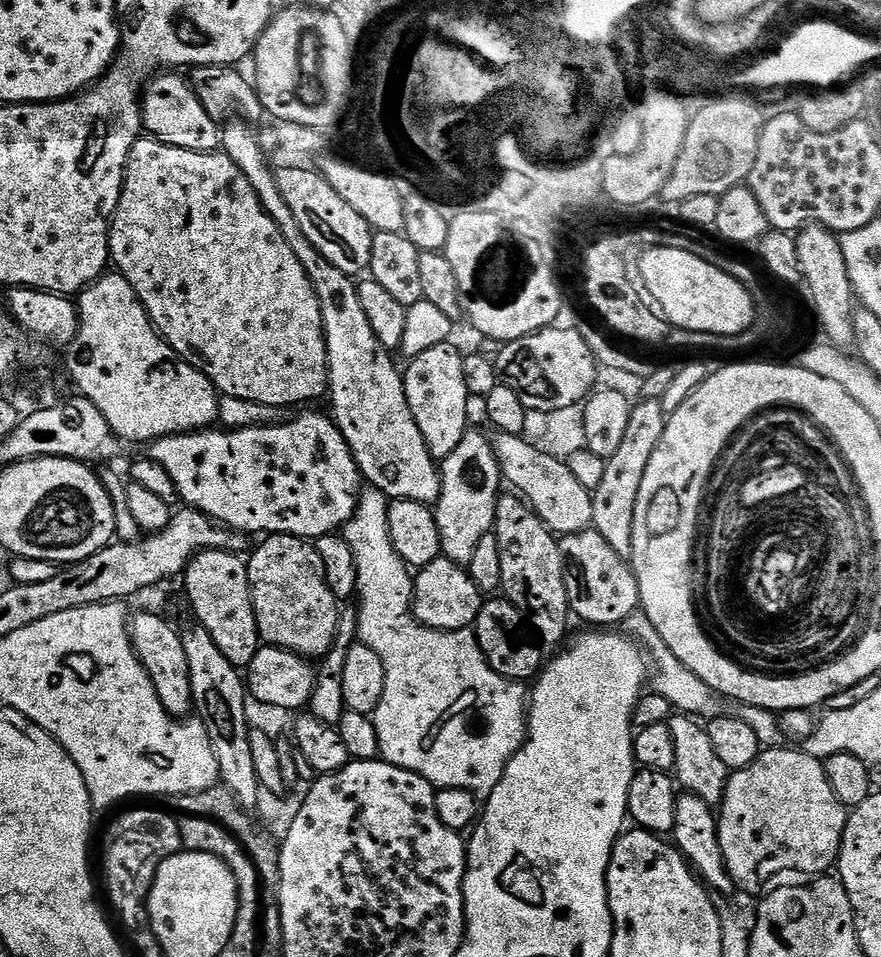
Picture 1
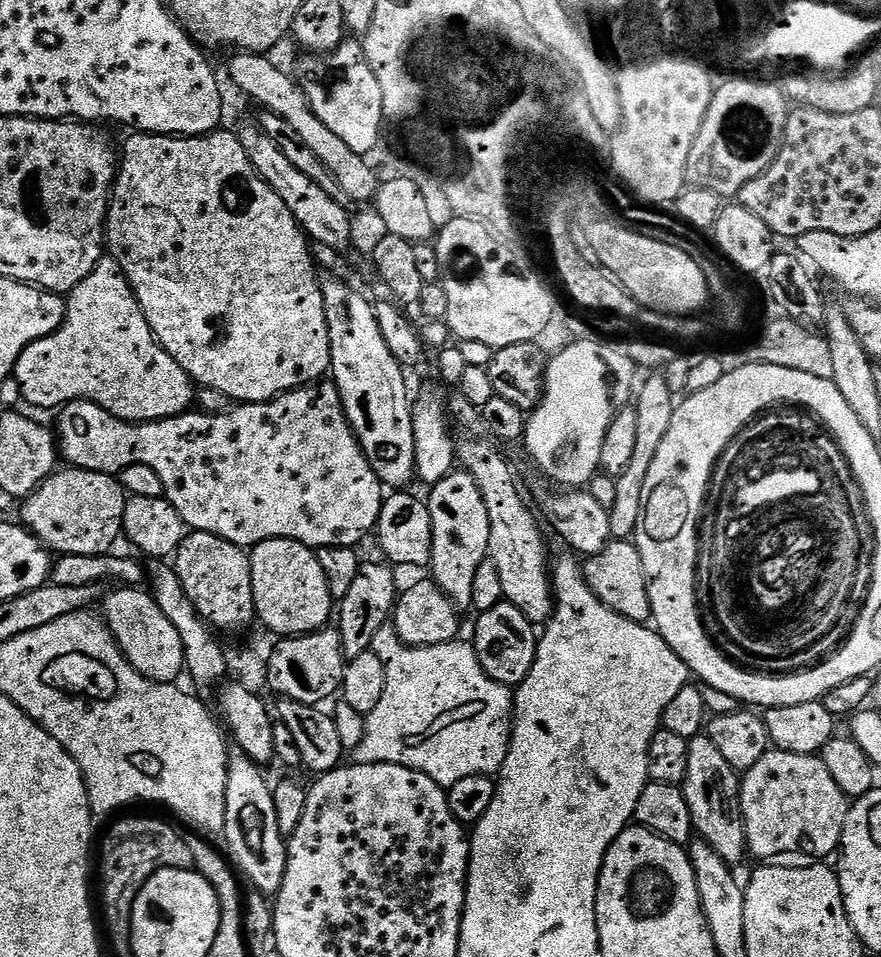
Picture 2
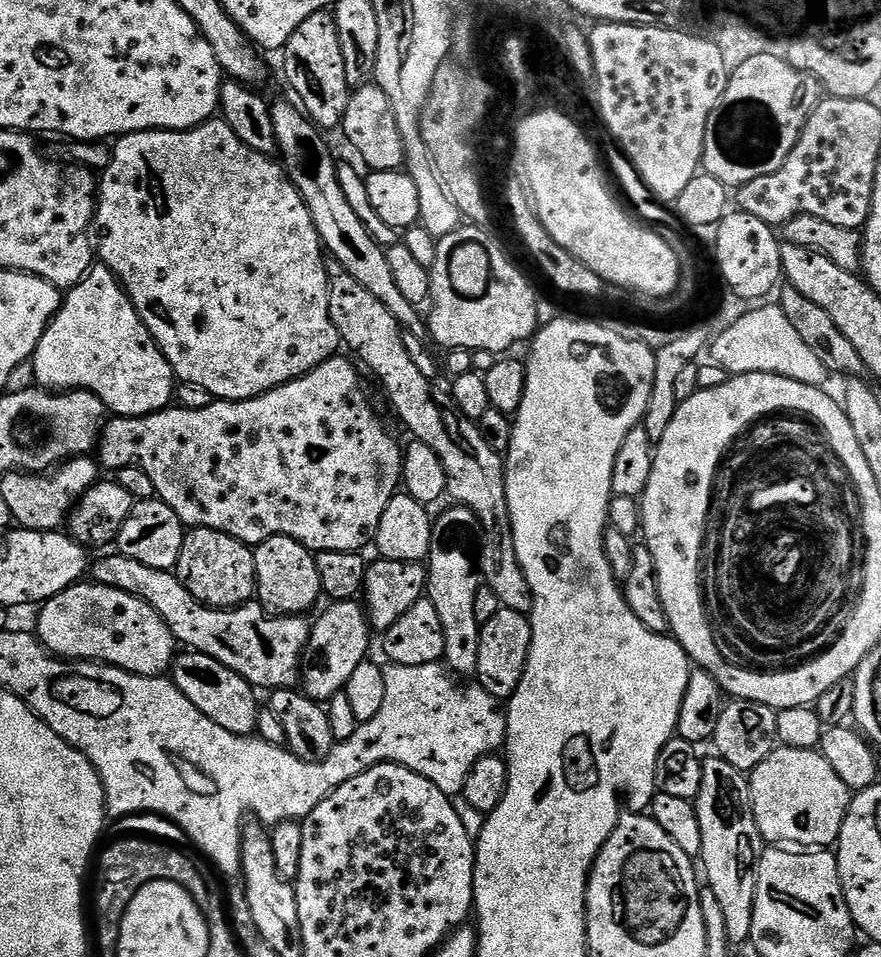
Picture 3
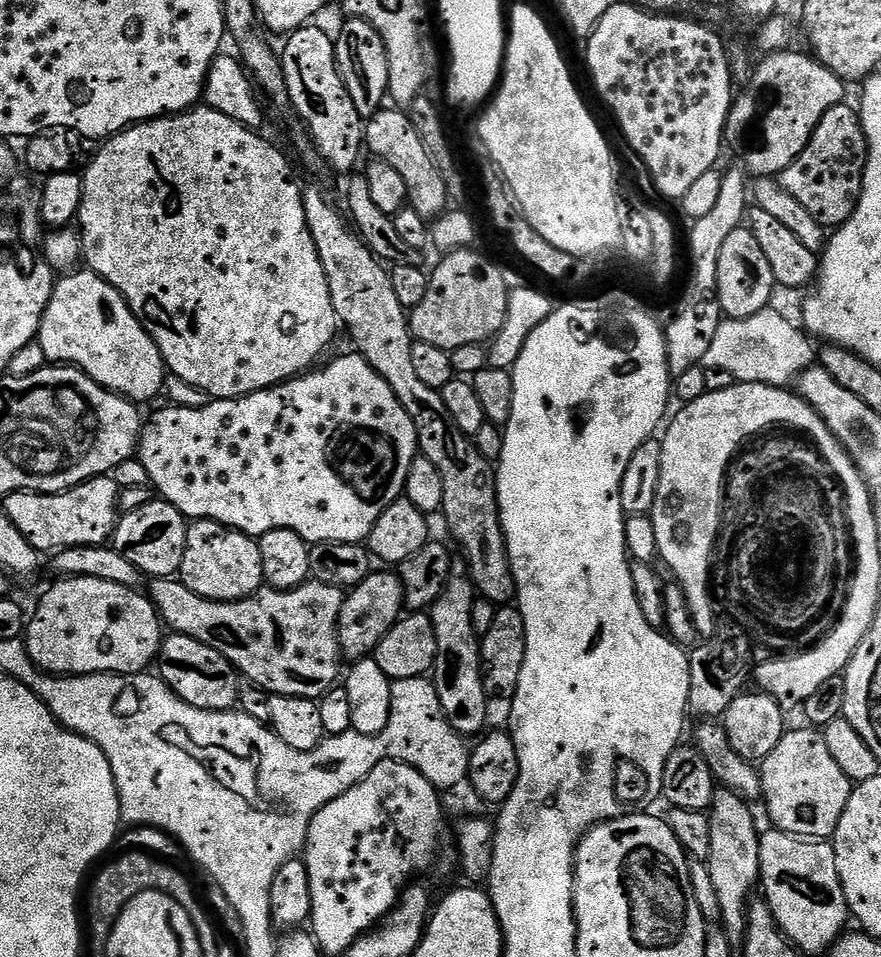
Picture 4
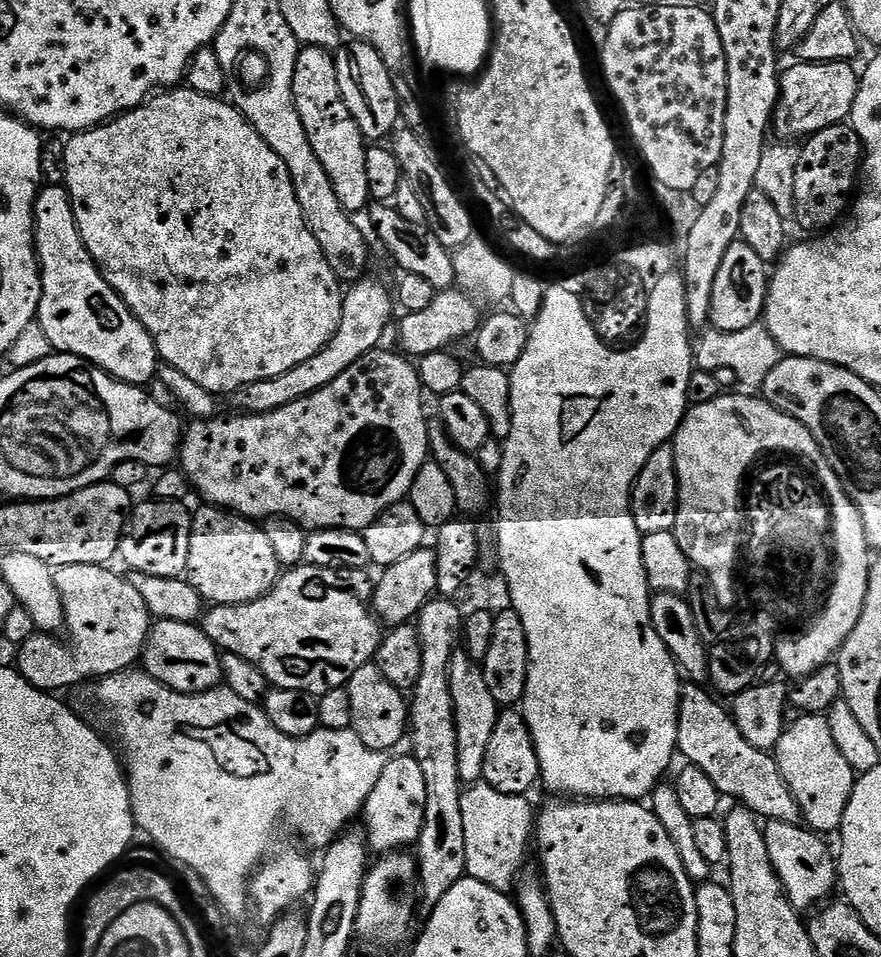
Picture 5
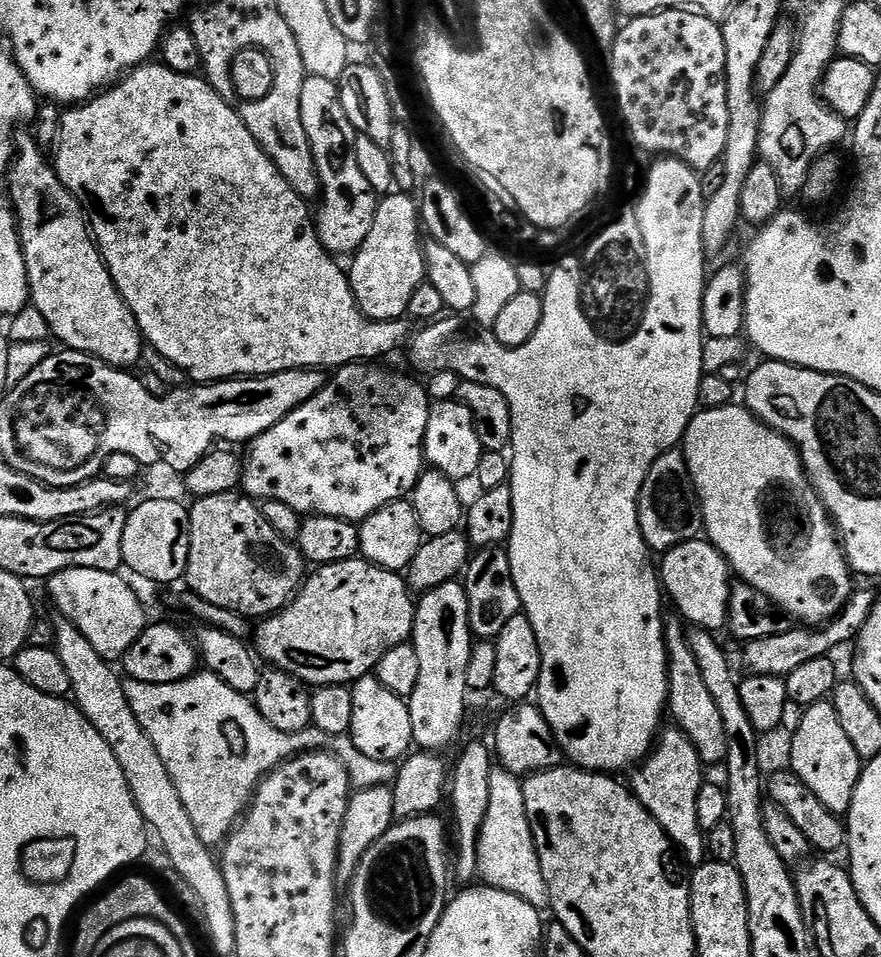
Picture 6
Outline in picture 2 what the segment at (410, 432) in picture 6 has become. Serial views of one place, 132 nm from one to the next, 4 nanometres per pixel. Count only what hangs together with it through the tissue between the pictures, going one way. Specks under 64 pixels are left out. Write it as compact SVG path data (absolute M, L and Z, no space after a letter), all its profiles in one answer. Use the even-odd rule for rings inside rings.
M331 382L306 384L292 392L284 392L275 400L267 400L264 404L240 404L215 414L209 414L203 410L189 410L183 416L171 416L165 420L133 422L120 420L114 414L102 410L102 406L89 400L70 400L59 409L58 415L60 417L56 420L54 436L58 441L59 455L65 465L81 468L87 472L107 472L109 474L119 474L126 466L135 464L150 466L150 470L154 470L154 474L158 474L158 478L162 478L164 499L170 501L174 510L178 510L178 514L184 519L184 523L189 529L197 532L209 532L218 538L226 538L226 542L234 542L245 550L255 548L263 540L273 540L274 538L302 542L307 548L313 550L326 546L356 548L359 545L359 540L367 532L371 533L380 520L380 511L386 499L385 485L381 484L378 474L374 474L362 446L356 441L356 436L352 433L352 427L349 426L344 413L342 398L338 394L336 385Z

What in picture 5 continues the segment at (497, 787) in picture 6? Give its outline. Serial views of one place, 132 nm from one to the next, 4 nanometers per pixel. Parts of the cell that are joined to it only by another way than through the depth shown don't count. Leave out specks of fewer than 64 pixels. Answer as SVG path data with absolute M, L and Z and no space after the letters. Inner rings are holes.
M486 783L469 784L461 791L462 827L466 833L466 873L471 879L486 882L486 886L498 889L499 892L511 893L517 887L516 875L528 856L528 840L534 836L534 812L527 795L501 794L494 786Z

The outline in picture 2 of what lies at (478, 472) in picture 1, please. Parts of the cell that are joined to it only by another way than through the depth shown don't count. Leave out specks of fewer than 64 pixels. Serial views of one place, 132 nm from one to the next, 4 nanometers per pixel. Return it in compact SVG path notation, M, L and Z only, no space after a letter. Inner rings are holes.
M454 470L442 482L431 485L426 503L432 523L431 579L454 602L457 610L472 608L474 574L484 560L489 559L490 514L486 514L486 502L478 490L478 482L468 472Z

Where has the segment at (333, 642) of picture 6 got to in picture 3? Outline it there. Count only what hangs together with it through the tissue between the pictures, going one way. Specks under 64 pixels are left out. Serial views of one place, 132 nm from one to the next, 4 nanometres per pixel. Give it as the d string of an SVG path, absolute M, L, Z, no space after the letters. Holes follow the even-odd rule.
M119 554L104 556L97 564L95 561L90 576L95 583L122 590L149 604L168 623L177 645L217 659L248 680L254 689L296 688L300 684L300 659L310 631L304 616L272 616L259 602L239 604L237 608L211 608L182 586L175 571L154 570L154 566L142 566L142 562Z

